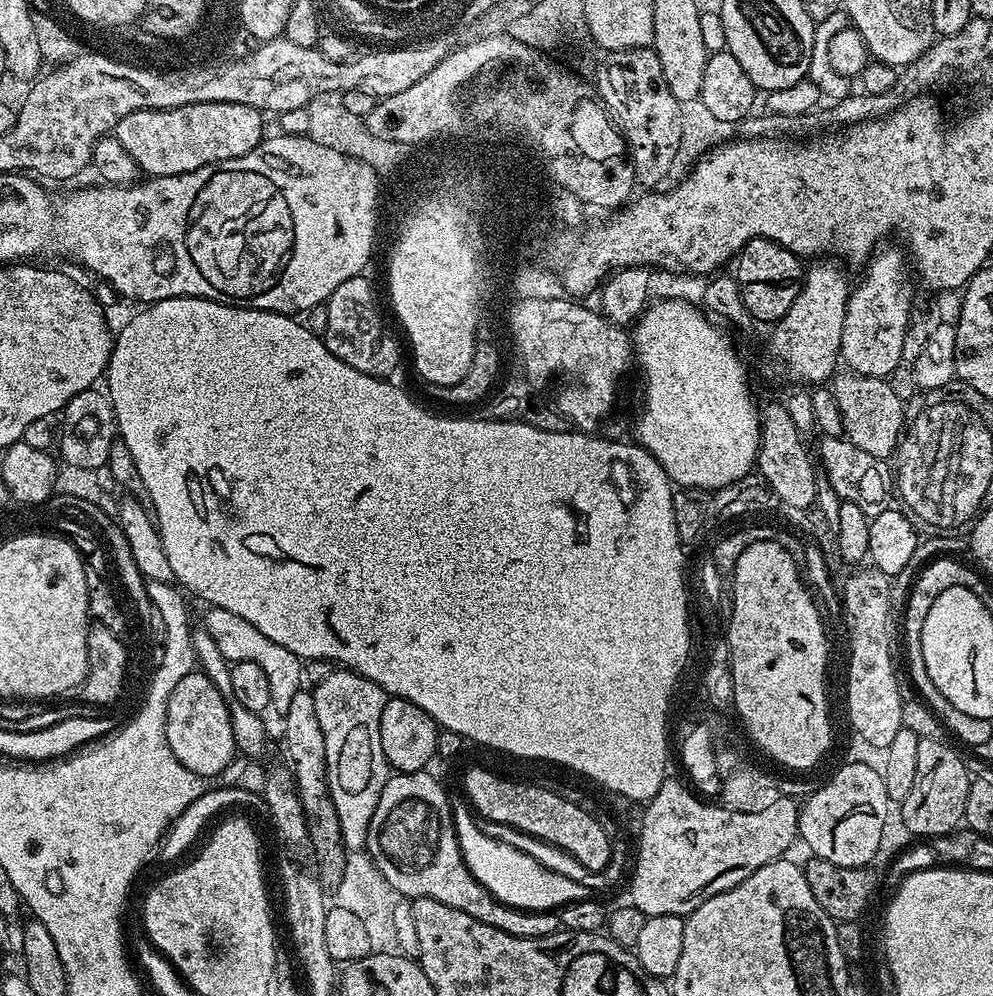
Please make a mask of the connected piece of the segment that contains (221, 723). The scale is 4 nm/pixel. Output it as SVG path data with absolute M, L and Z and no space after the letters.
M199 670L186 674L186 678L174 686L174 694L170 694L170 702L166 706L166 738L170 750L174 750L174 758L178 758L186 770L194 770L194 774L205 778L219 777L233 763L237 751L228 705L229 701L218 690L218 686L214 686L214 682L210 682L210 678Z

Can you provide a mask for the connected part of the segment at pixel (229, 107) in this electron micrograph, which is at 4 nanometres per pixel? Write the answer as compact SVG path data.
M206 102L205 104L191 104L181 108L151 108L138 110L134 114L126 114L122 122L118 122L114 135L122 147L138 162L141 173L153 176L177 176L198 170L207 164L217 164L230 158L238 158L242 154L250 154L265 139L265 117L256 108L231 104L230 102Z

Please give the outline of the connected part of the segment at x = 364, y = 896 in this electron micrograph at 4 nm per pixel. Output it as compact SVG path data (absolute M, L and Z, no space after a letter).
M352 851L345 855L342 878L335 885L334 892L336 892L335 907L353 911L362 922L372 952L412 959L419 955L411 899L395 890L394 886L382 877L367 851Z

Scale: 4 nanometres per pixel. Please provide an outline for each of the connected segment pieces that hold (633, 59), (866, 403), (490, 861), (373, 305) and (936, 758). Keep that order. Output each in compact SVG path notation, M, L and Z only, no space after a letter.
M630 48L621 52L613 52L607 59L608 65L605 66L604 73L600 76L600 88L598 84L602 103L624 138L632 171L637 181L641 185L659 185L656 183L666 179L668 172L673 171L674 154L677 153L682 131L681 103L674 98L674 94L670 94L670 86L666 86L666 78L662 78L662 62L658 62L658 54L652 48Z
M844 370L830 384L838 410L844 415L846 439L858 446L858 450L866 450L866 454L874 454L876 460L882 461L887 461L897 451L906 411L905 401L902 398L900 401L899 394L888 383L878 376L860 376Z
M453 803L452 821L466 866L474 878L478 878L478 882L482 882L482 886L486 886L486 890L493 892L504 904L529 910L559 910L575 900L589 899L589 888L574 882L574 878L566 878L566 874L542 866L530 858L530 854L486 835L467 803Z
M361 274L342 282L334 294L327 300L328 321L326 334L322 337L324 345L334 354L334 358L342 358L346 366L354 366L354 370L362 370L367 376L391 377L392 371L400 364L400 344L392 337L384 316L380 313L380 304L376 301L376 292Z
M920 738L914 786L899 805L904 824L916 836L935 838L953 832L964 824L966 794L970 790L970 771L964 760L944 740Z

